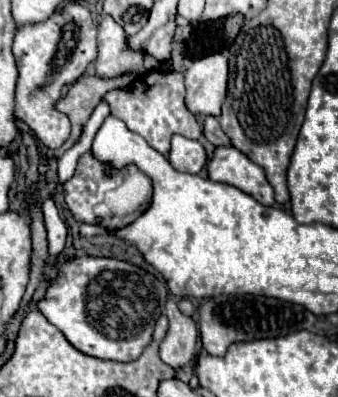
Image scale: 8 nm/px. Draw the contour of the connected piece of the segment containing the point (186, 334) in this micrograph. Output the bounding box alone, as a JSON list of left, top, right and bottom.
[160,301,198,369]

